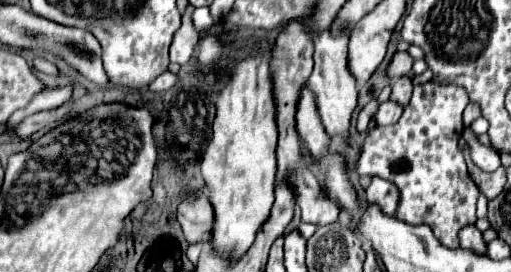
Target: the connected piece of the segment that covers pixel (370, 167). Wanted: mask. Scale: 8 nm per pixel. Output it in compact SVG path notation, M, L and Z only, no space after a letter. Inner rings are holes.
M415 84L413 96L395 126L375 126L361 148L355 164L359 176L377 176L389 180L399 190L397 220L419 226L427 224L445 248L459 248L459 230L475 224L475 204L479 198L477 186L467 174L465 158L459 148L463 134L463 110L469 104L465 88L451 84L435 86Z

